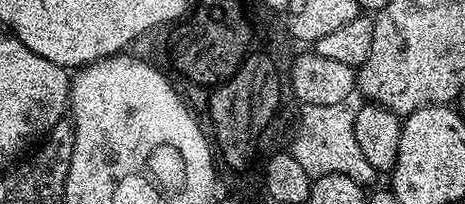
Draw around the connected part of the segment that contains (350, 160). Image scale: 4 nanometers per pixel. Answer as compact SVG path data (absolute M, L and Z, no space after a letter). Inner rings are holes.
M347 104L337 106L302 105L297 116L297 127L289 145L291 155L301 162L305 174L313 178L325 174L345 174L358 184L370 186L377 179L373 166L365 159L365 154L357 142L357 134L353 134L355 113ZM303 111L303 112L302 112Z

